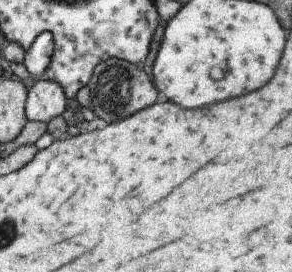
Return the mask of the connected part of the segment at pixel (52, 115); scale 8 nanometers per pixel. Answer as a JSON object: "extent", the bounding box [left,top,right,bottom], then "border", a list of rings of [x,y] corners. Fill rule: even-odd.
{"extent":[24,78,66,125],"border":[[[44,78],[36,80],[27,92],[24,113],[27,121],[44,122],[46,125],[62,117],[66,109],[66,97],[62,88]]]}

